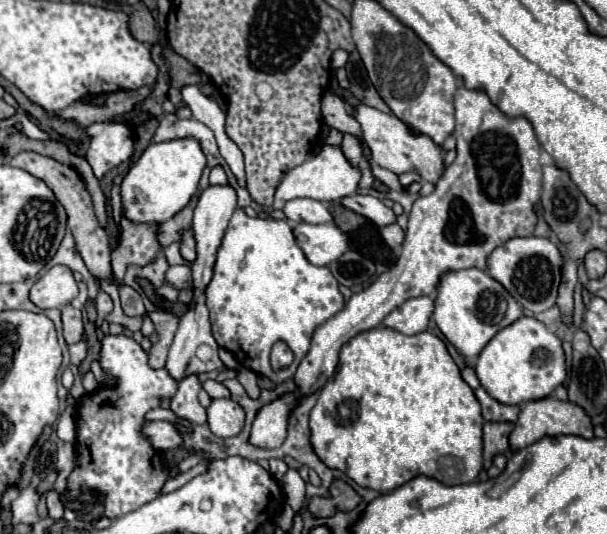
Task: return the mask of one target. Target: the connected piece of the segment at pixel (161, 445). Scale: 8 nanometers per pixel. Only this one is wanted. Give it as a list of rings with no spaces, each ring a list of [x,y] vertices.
[[[146,421],[142,425],[142,435],[150,441],[150,445],[156,451],[174,449],[182,441],[176,427],[172,423],[168,423],[168,421]]]

